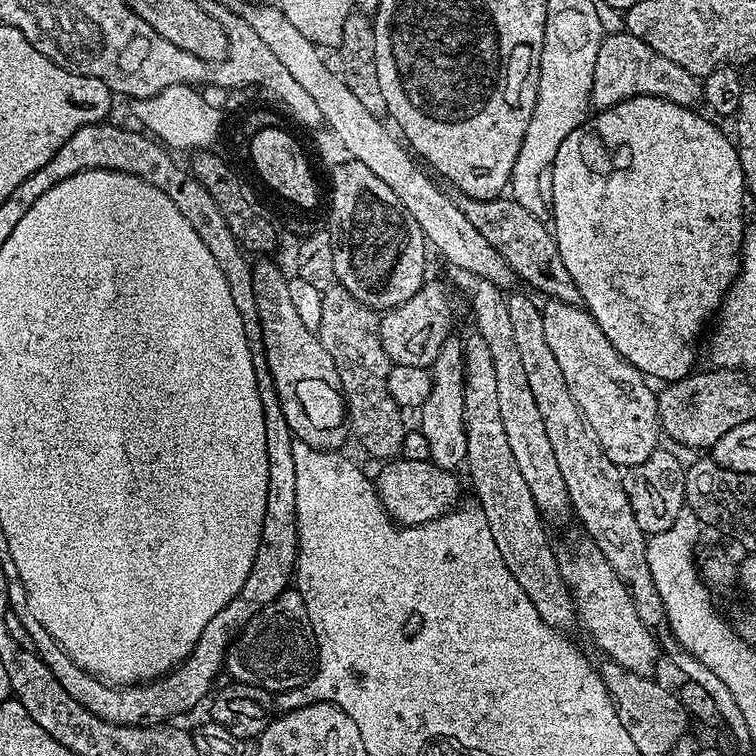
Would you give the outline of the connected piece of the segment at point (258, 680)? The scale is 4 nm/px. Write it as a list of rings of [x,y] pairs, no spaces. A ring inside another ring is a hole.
[[[295,587],[289,588],[274,602],[260,608],[242,631],[235,633],[224,655],[223,671],[229,672],[238,684],[256,684],[273,694],[285,694],[300,689],[303,684],[312,683],[316,675],[318,653],[314,626],[310,626],[310,614],[302,602],[302,594]]]

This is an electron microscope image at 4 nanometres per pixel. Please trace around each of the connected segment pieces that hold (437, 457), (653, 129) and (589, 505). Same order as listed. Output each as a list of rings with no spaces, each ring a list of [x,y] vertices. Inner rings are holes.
[[[450,338],[442,346],[435,364],[431,365],[432,393],[419,409],[418,431],[426,434],[430,446],[428,459],[439,468],[459,469],[467,458],[467,430],[463,422],[464,345],[459,339]]]
[[[635,96],[618,102],[612,108],[597,111],[591,118],[585,119],[558,146],[552,166],[552,203],[551,219],[556,219],[554,235],[563,265],[570,272],[574,286],[583,307],[602,326],[602,334],[622,355],[631,362],[645,377],[657,376],[660,382],[667,381],[668,364],[688,364],[692,360],[692,343],[704,324],[704,312],[717,307],[723,301],[728,287],[740,273],[740,249],[744,247],[744,171],[740,165],[740,153],[737,145],[719,128],[707,120],[707,115],[699,116],[692,108],[683,108],[669,100],[657,96]]]
[[[524,292],[509,295],[507,301],[514,339],[522,357],[522,367],[530,381],[534,402],[538,402],[542,422],[546,426],[546,438],[550,438],[554,459],[558,461],[558,470],[562,470],[562,478],[566,481],[575,519],[580,519],[581,526],[592,539],[589,541],[610,562],[620,581],[626,586],[645,628],[663,629],[666,624],[664,599],[662,594],[658,594],[654,574],[650,574],[650,562],[646,558],[646,533],[638,526],[634,510],[630,510],[630,498],[626,498],[624,472],[617,464],[610,462],[610,458],[606,458],[606,450],[602,450],[598,434],[594,434],[578,402],[574,402],[570,386],[566,386],[566,378],[554,359],[554,353],[550,351],[550,345],[546,343],[541,305],[536,305]]]

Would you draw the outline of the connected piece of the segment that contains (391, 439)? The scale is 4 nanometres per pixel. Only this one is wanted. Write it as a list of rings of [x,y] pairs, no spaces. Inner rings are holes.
[[[339,286],[327,288],[323,293],[322,322],[318,335],[322,346],[326,346],[326,354],[334,358],[334,366],[340,375],[351,435],[368,451],[369,457],[381,462],[399,457],[406,431],[405,413],[398,402],[390,398],[388,372],[393,363],[380,341],[377,309],[358,302],[358,298]]]

